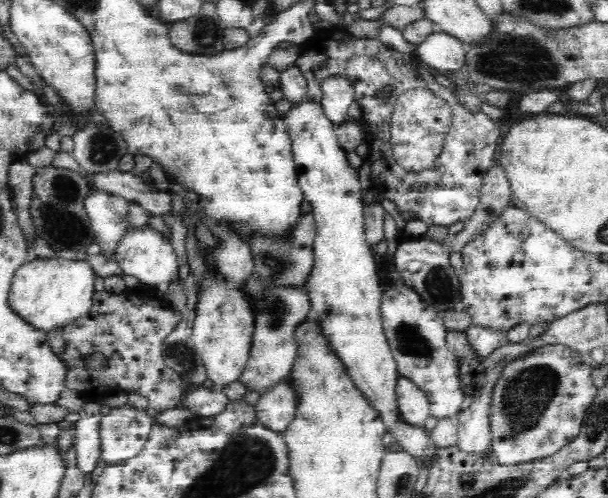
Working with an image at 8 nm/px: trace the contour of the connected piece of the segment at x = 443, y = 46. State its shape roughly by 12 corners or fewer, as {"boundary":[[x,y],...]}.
{"boundary":[[442,31],[421,43],[418,60],[450,74],[465,70],[467,48]]}

